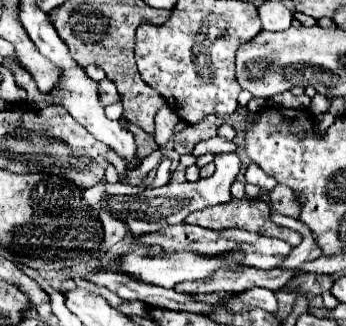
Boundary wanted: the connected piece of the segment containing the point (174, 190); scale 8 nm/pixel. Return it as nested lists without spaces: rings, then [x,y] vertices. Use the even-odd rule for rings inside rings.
[[[218,153],[214,157],[214,162],[216,162],[216,173],[208,179],[200,179],[196,183],[168,183],[164,187],[142,191],[142,193],[138,193],[138,197],[134,197],[134,195],[130,195],[130,197],[112,195],[110,201],[108,201],[108,207],[118,219],[122,219],[128,225],[128,229],[134,235],[154,233],[154,231],[162,231],[168,225],[182,223],[190,213],[194,213],[198,209],[228,203],[232,199],[230,185],[236,181],[236,175],[240,173],[242,161],[236,153]]]

